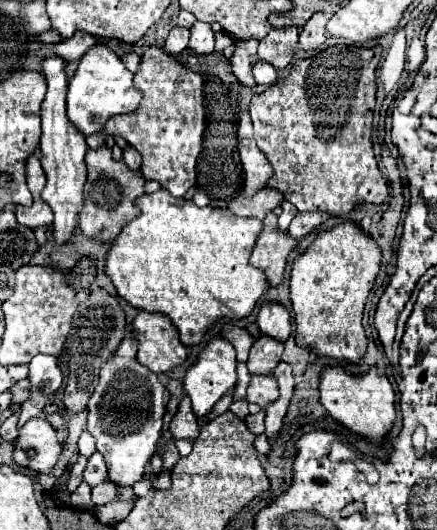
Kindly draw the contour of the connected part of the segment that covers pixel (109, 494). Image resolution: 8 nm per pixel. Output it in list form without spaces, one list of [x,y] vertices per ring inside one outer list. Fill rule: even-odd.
[[[104,482],[104,484],[98,484],[92,488],[92,502],[94,506],[102,506],[102,504],[108,504],[110,500],[114,500],[118,494],[116,486],[112,482]]]

